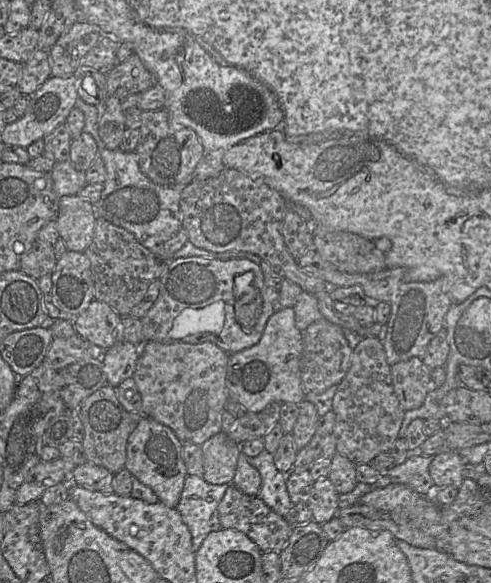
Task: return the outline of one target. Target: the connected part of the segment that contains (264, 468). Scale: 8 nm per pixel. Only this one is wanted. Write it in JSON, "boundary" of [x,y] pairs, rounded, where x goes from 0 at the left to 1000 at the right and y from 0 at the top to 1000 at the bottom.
{"boundary":[[[536,772],[521,784],[505,784],[505,794],[519,801],[534,822],[525,852],[558,878],[597,899],[597,868],[582,837],[582,813],[564,806],[556,779]]]}

